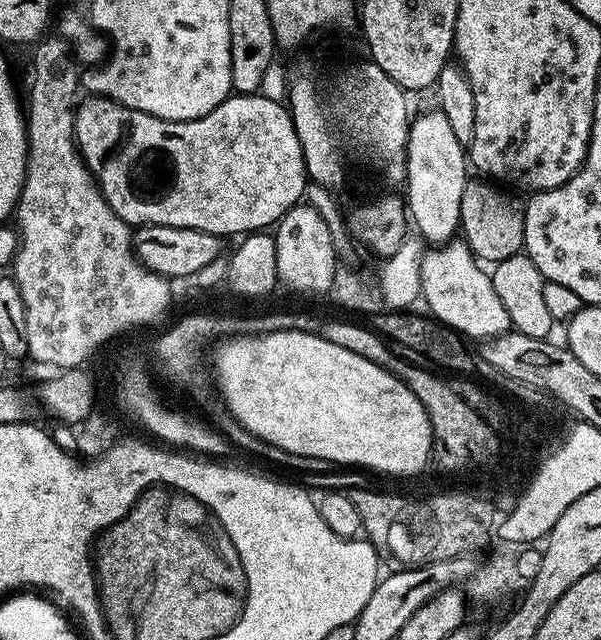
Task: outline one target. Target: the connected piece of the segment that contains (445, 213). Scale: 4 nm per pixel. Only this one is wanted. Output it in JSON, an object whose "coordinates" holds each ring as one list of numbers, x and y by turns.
{"coordinates":[[441,109,433,110,423,115,415,114,410,121,404,202,413,226,414,223,418,226,417,234,427,244,441,245,451,242,460,231,460,201,468,180,468,151,460,141,456,141,448,117,444,117]]}

